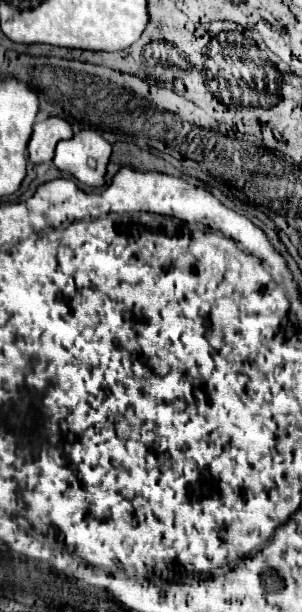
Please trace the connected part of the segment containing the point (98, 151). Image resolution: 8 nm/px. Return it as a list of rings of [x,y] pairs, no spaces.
[[[88,128],[76,132],[70,140],[60,140],[54,164],[86,186],[102,186],[110,152],[110,142],[100,132]]]

